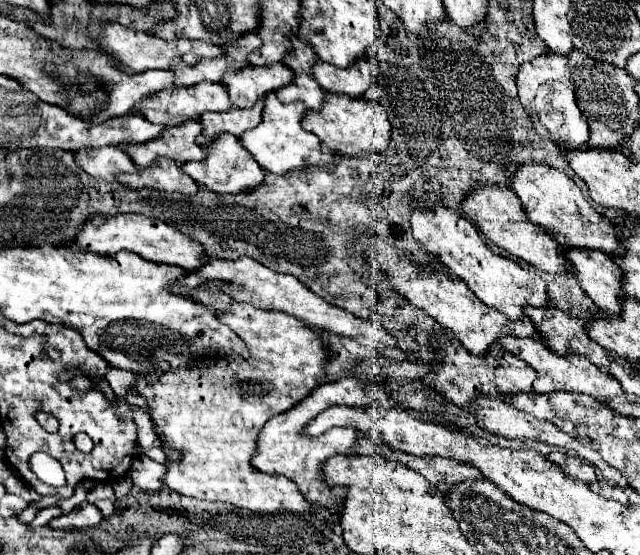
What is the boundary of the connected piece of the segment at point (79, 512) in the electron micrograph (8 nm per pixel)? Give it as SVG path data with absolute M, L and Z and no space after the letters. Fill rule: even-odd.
M83 502L83 504L75 506L69 514L63 514L63 516L51 520L49 524L59 526L61 530L83 530L83 528L99 526L101 522L103 522L101 510L91 502Z

